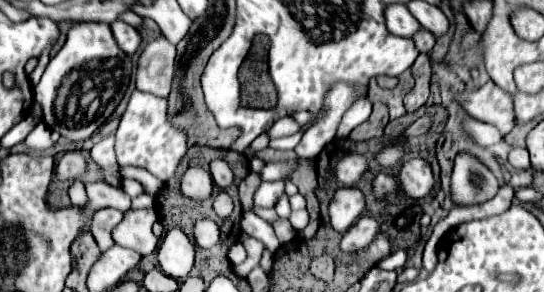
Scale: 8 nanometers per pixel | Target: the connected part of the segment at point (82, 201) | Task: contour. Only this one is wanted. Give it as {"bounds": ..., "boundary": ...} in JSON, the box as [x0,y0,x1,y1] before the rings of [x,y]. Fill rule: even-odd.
{"bounds":[68,181,88,211],"boundary":[[[80,181],[72,183],[68,195],[70,195],[70,201],[72,201],[74,207],[78,207],[82,211],[88,207],[88,197],[86,197],[86,191],[84,191],[84,183],[80,183]]]}

